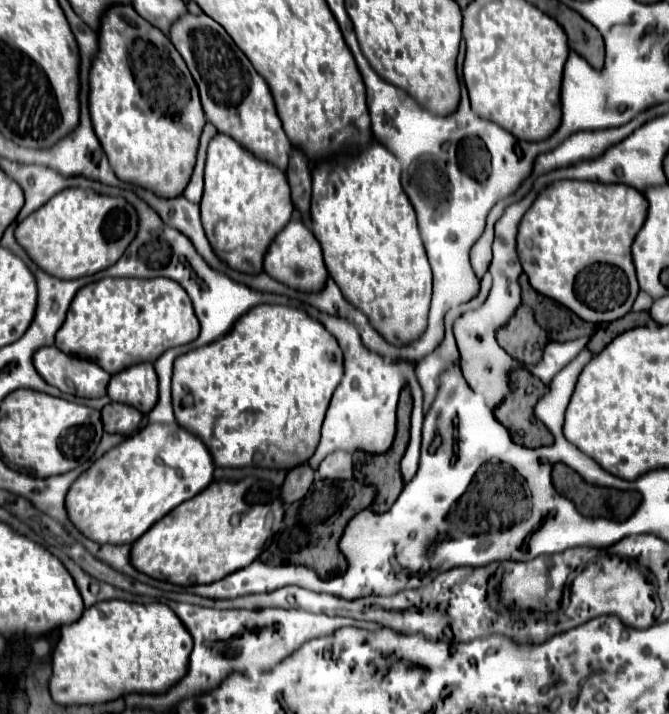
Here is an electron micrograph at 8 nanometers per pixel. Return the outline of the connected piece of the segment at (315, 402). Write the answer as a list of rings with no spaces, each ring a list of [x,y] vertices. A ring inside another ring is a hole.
[[[264,303],[244,313],[220,339],[174,361],[172,405],[176,421],[204,441],[216,467],[264,465],[270,469],[292,469],[312,457],[320,441],[324,413],[342,373],[342,349],[320,321],[296,307]]]

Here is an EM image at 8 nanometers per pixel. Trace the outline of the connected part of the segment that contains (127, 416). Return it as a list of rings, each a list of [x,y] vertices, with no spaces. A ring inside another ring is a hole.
[[[108,403],[102,409],[102,421],[106,433],[132,433],[136,431],[138,423],[142,419],[142,413],[136,407],[124,405],[124,403]]]

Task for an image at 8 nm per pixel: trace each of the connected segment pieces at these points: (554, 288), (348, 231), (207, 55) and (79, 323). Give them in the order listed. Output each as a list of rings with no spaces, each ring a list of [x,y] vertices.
[[[570,179],[550,183],[546,189],[538,193],[538,197],[534,199],[534,203],[524,213],[518,225],[516,251],[522,269],[530,279],[530,285],[538,293],[562,303],[584,321],[610,323],[624,317],[632,309],[632,303],[640,291],[636,271],[632,265],[630,245],[640,227],[644,225],[646,213],[648,213],[646,197],[634,187],[628,187],[624,183],[604,185],[594,181],[570,181]]]
[[[372,143],[362,149],[344,149],[330,159],[322,159],[312,167],[312,233],[322,245],[324,263],[328,273],[338,283],[340,291],[350,303],[354,303],[374,325],[380,335],[390,343],[408,343],[418,339],[426,329],[430,295],[432,295],[432,271],[416,225],[416,213],[400,185],[400,163],[382,143]]]
[[[184,13],[172,23],[170,41],[186,61],[200,89],[206,119],[210,119],[210,123],[214,123],[220,133],[230,135],[260,159],[286,169],[292,143],[278,119],[270,87],[262,75],[256,73],[248,57],[238,49],[230,35],[204,13]]]
[[[106,277],[82,287],[76,293],[64,325],[56,333],[56,347],[60,351],[66,351],[68,355],[90,359],[98,363],[104,371],[114,375],[140,361],[154,363],[166,349],[186,345],[194,341],[198,333],[200,333],[200,323],[196,319],[192,301],[176,281],[170,281],[166,277],[156,277],[156,279]]]

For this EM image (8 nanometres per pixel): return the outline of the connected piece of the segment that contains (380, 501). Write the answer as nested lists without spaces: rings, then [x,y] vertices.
[[[404,387],[400,403],[398,403],[398,431],[396,431],[392,447],[386,453],[376,453],[376,455],[364,453],[364,451],[354,453],[354,477],[358,477],[360,481],[376,487],[376,491],[378,491],[374,507],[372,507],[374,511],[388,511],[392,507],[392,503],[398,499],[398,495],[404,487],[402,473],[400,473],[400,461],[404,457],[406,445],[408,445],[408,439],[410,439],[410,413],[412,413],[412,395],[410,395],[410,389]]]

